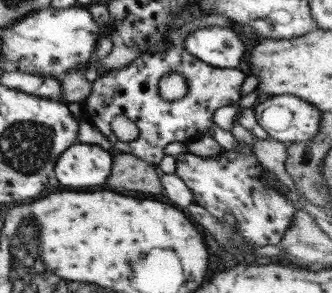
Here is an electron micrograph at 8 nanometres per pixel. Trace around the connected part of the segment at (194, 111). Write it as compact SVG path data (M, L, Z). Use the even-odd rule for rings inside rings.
M171 46L170 49L153 52L150 55L140 55L124 67L120 67L120 69L111 69L103 76L97 76L92 82L91 93L87 94L80 103L82 107L81 115L87 117L91 121L91 125L106 138L113 152L131 155L133 158L147 164L157 164L164 157L163 147L168 143L179 142L183 144L208 136L209 133L204 130L213 124L213 112L219 107L234 105L240 99L239 90L245 77L239 68L219 69L210 67L203 61L186 53L181 46ZM169 71L181 74L189 86L189 92L182 99L171 102L161 99L157 92L159 77ZM116 115L125 115L129 121L136 125L138 129L137 138L133 141L119 141L111 133L110 123Z

